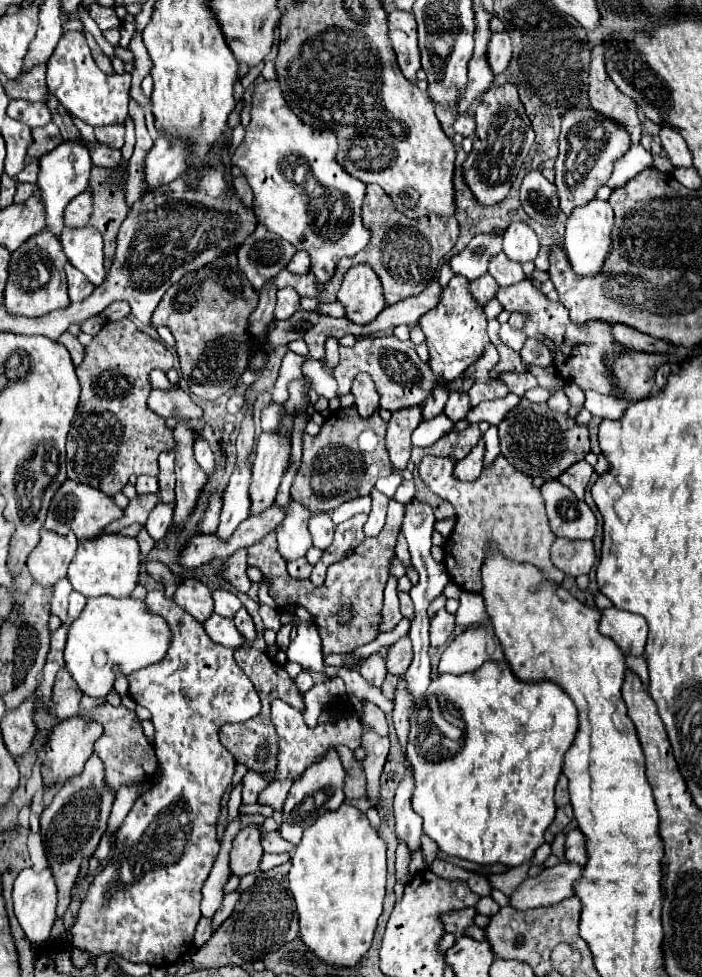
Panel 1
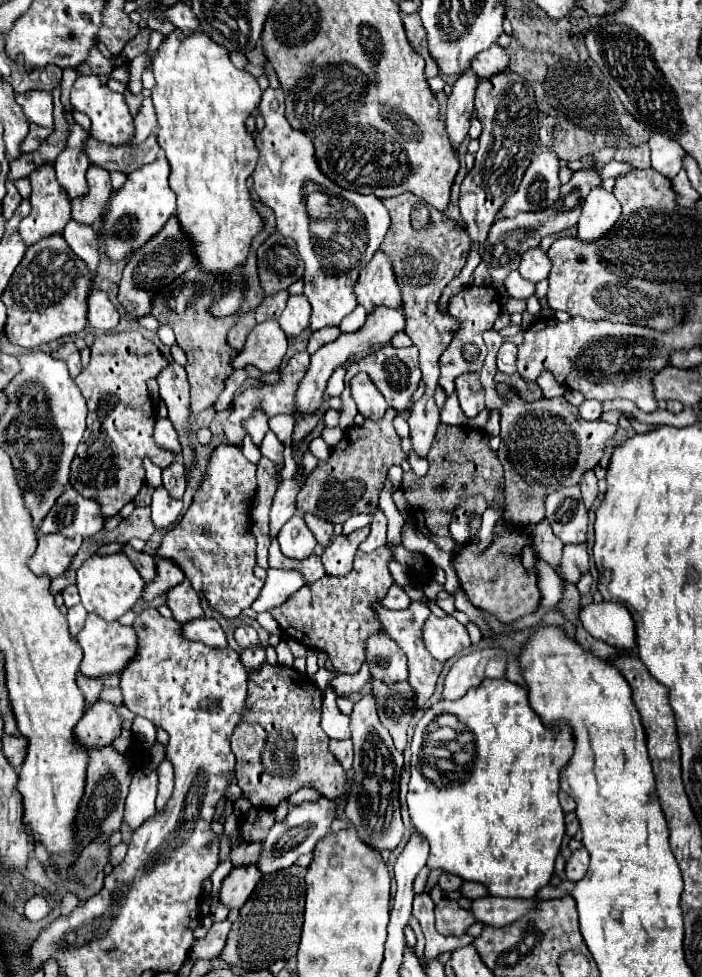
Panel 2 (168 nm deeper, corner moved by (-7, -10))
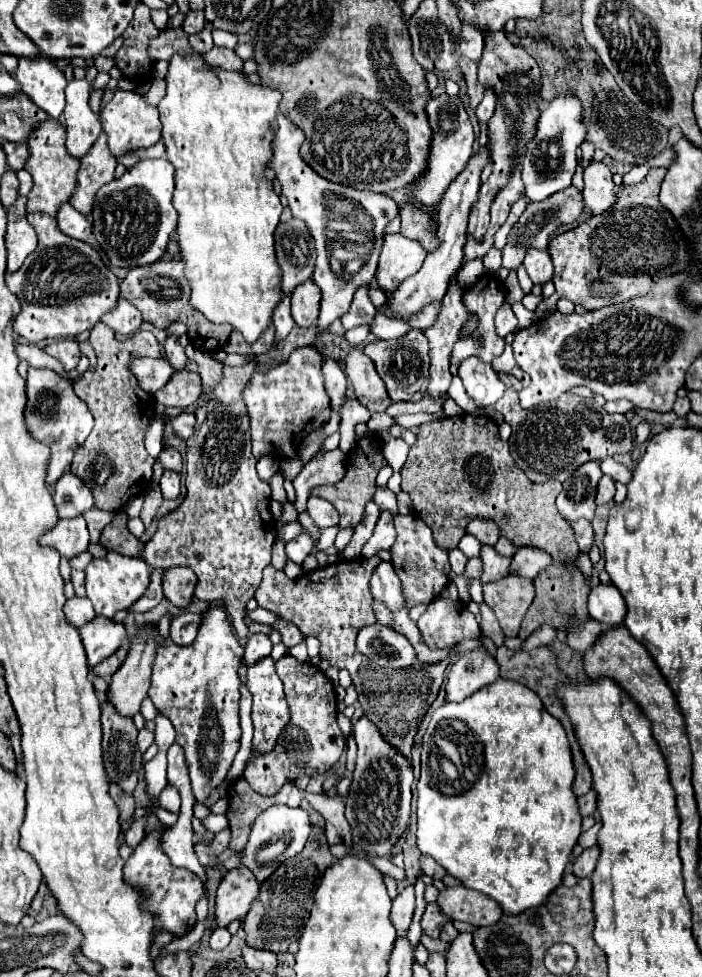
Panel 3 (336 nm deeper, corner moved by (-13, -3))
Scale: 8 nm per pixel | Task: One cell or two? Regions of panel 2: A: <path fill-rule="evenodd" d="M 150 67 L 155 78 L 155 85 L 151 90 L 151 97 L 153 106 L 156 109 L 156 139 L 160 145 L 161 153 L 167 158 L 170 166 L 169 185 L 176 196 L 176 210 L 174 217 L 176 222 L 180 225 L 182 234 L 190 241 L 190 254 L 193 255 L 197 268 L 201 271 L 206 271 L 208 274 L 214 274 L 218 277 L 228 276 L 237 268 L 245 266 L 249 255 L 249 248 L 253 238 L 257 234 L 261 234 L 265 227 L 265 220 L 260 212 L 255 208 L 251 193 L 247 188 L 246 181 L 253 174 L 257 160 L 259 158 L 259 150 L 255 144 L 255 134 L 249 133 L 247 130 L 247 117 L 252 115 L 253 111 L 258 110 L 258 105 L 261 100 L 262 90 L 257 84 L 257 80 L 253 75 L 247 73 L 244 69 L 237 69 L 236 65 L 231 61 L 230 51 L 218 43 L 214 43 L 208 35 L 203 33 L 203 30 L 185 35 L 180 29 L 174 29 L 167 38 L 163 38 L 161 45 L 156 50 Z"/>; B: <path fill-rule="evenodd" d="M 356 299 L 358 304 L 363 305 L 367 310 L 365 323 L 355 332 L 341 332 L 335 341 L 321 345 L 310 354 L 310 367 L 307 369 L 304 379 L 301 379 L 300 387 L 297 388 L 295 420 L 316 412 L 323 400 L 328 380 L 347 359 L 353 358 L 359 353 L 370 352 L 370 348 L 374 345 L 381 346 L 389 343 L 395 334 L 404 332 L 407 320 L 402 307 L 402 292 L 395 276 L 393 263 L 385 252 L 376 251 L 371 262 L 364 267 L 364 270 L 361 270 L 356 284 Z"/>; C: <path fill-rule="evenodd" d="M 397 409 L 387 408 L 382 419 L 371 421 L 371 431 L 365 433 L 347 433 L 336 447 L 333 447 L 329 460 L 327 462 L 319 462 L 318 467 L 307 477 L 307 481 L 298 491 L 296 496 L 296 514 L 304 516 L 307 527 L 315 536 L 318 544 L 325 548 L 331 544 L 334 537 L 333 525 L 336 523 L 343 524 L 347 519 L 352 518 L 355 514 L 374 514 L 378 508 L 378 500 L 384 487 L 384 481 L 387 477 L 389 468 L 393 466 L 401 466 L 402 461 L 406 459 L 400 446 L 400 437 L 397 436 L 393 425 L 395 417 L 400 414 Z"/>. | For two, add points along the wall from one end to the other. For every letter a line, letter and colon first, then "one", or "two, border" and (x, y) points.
A: one
B: two, border (401, 306), (379, 305), (368, 314)
C: two, border (303, 515), (306, 512), (312, 513), (329, 520), (333, 524)

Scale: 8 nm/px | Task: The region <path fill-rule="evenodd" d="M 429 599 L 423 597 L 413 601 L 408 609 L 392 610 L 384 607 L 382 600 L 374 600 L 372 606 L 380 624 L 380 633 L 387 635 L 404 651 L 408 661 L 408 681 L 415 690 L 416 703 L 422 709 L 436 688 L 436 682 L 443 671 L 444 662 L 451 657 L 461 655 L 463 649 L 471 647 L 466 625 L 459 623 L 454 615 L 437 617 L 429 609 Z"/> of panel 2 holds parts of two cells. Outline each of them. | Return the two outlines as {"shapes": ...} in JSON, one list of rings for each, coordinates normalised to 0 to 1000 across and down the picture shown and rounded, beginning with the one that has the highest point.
{"shapes":[[[[604,610],[597,615],[588,615],[583,622],[575,624],[553,623],[553,621],[547,621],[544,614],[533,614],[530,618],[531,625],[534,625],[541,639],[541,648],[551,650],[577,668],[581,677],[581,697],[591,706],[593,720],[598,726],[608,722],[611,714],[617,711],[624,693],[632,684],[632,678],[617,673],[611,669],[601,653],[601,643],[605,640],[605,635],[615,628],[608,617],[611,617],[611,613]]],[[[644,628],[635,632],[611,629],[601,643],[601,653],[611,669],[630,678],[657,670],[660,664],[672,659],[662,641]]]]}

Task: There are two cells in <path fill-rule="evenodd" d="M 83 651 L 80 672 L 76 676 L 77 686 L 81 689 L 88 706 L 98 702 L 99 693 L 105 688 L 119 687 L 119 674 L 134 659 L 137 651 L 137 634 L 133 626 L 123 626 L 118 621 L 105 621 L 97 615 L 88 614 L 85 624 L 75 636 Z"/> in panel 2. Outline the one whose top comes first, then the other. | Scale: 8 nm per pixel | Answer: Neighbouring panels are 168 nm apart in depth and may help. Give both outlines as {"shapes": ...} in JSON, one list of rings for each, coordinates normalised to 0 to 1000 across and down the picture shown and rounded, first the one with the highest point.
{"shapes":[[[[125,628],[121,639],[107,651],[118,666],[114,688],[121,693],[145,693],[155,690],[172,690],[185,675],[191,675],[195,666],[195,649],[189,641],[175,641],[168,636],[150,636],[138,629]]],[[[115,688],[108,692],[110,702],[115,705],[125,723],[140,719],[141,709],[150,704],[170,703],[170,692],[155,690],[145,693],[121,693]]]]}

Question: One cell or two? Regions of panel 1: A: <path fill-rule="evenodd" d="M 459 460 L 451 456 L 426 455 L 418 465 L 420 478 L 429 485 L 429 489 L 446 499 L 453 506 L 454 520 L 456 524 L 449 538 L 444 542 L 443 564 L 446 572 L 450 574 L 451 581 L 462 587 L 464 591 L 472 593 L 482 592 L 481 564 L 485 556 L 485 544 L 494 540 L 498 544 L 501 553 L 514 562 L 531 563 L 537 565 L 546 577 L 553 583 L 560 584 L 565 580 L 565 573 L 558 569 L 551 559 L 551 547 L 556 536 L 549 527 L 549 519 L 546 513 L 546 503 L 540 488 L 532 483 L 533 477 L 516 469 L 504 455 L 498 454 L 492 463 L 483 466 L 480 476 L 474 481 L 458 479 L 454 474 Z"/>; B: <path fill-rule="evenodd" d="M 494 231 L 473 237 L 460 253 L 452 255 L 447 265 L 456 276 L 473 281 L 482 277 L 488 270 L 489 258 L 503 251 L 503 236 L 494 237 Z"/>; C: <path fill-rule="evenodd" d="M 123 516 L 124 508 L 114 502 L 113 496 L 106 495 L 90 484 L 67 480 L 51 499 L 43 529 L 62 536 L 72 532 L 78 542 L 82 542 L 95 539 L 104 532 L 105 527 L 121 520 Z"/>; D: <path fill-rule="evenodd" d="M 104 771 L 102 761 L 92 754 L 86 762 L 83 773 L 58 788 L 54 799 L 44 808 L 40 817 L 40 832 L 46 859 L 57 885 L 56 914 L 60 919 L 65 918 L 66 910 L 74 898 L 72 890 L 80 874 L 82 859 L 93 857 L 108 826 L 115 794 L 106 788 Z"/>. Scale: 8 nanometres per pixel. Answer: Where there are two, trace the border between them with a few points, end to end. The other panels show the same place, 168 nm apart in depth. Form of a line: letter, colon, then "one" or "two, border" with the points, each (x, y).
A: one
B: one
C: one
D: one

